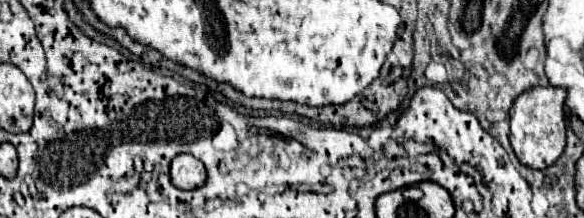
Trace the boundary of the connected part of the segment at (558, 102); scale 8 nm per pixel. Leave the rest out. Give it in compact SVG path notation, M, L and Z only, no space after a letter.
M532 87L524 91L510 109L510 143L522 165L532 169L546 169L558 161L566 147L564 125L564 97L560 87Z

